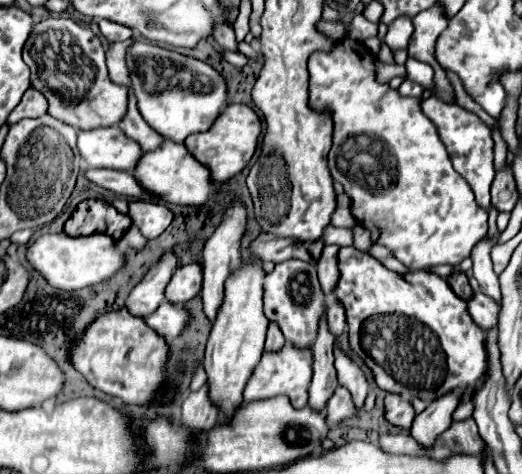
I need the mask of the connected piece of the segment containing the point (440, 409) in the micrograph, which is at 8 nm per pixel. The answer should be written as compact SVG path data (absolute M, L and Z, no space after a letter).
M464 387L444 395L442 399L436 399L420 415L414 417L410 435L416 439L416 443L420 443L422 447L432 447L436 437L450 427L452 411L460 405L462 393L464 393Z

